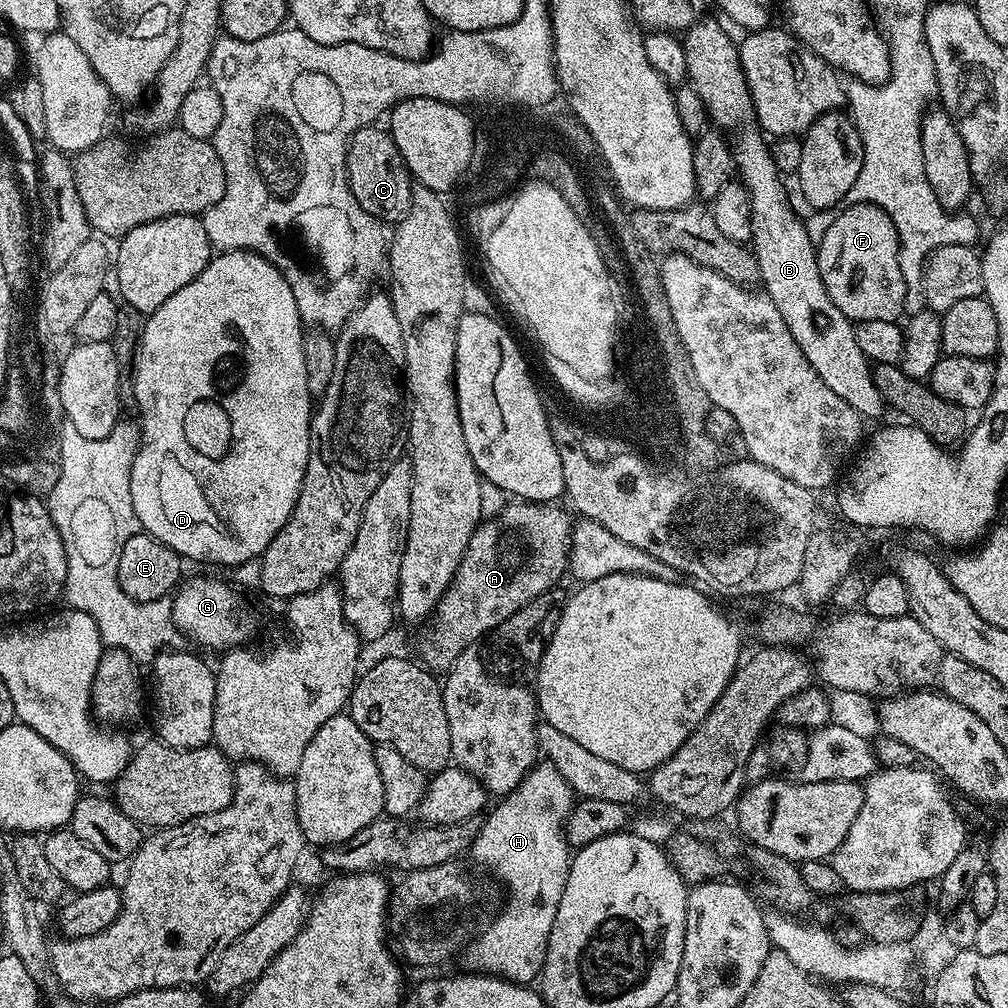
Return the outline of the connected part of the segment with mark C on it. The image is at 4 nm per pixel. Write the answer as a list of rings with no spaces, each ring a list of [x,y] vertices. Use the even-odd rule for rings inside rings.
[[[369,126],[357,130],[348,140],[344,169],[348,171],[350,190],[354,198],[358,198],[358,206],[362,206],[366,214],[381,222],[398,222],[410,210],[414,187],[412,174],[404,164],[398,146],[385,129],[383,132],[380,126]]]

